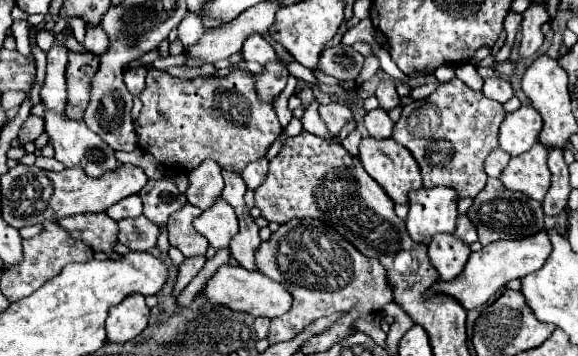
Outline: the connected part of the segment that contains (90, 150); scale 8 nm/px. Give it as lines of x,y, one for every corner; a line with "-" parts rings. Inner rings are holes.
61,32
57,36
57,42
49,54
47,54
47,72
45,72
45,82
41,86
41,102
45,106
45,132
49,136
49,144
55,150
55,158
59,162
63,162
67,168
71,166
83,166
87,176
101,176
109,170
115,170
119,166
119,162
115,160
115,152
95,134
91,132
83,120
71,120
65,114
65,106
67,106
67,90
65,90
65,66
67,66
67,48
61,46
61,40
65,38
65,34
-
99,156
99,160
97,160

